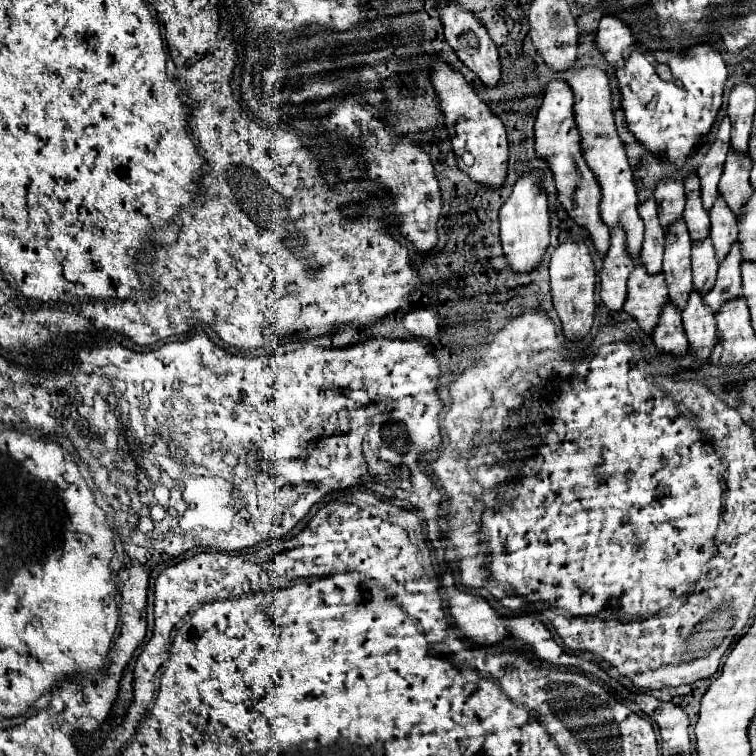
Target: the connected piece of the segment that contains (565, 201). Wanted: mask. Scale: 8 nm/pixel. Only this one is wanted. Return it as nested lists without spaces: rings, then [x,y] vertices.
[[[553,79],[547,83],[545,93],[543,93],[543,103],[541,103],[537,119],[535,119],[535,151],[539,157],[547,159],[547,163],[553,171],[553,177],[555,177],[557,197],[559,197],[561,205],[567,209],[569,217],[591,233],[595,249],[601,255],[605,255],[609,249],[609,227],[601,221],[601,213],[599,213],[601,187],[583,157],[579,129],[575,129],[573,103],[575,103],[573,91],[565,81]]]

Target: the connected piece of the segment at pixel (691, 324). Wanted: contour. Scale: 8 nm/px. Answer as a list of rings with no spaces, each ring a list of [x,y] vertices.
[[[691,291],[681,315],[691,351],[695,351],[697,357],[703,361],[709,359],[711,345],[715,345],[717,327],[715,327],[715,315],[711,313],[711,307],[705,305],[699,291]]]

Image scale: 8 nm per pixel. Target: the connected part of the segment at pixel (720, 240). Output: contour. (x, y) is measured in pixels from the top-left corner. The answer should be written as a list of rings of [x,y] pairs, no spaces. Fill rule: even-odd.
[[[723,195],[715,199],[715,205],[711,207],[709,213],[711,213],[711,239],[715,245],[715,253],[721,261],[723,253],[731,249],[731,241],[737,239],[737,217],[735,213],[731,213]]]

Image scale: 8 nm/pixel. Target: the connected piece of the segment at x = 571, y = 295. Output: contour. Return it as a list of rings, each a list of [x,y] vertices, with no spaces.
[[[571,233],[569,239],[565,239],[555,247],[549,259],[549,275],[551,275],[551,297],[555,311],[561,319],[563,333],[573,339],[585,337],[593,325],[595,313],[595,265],[579,233]]]

